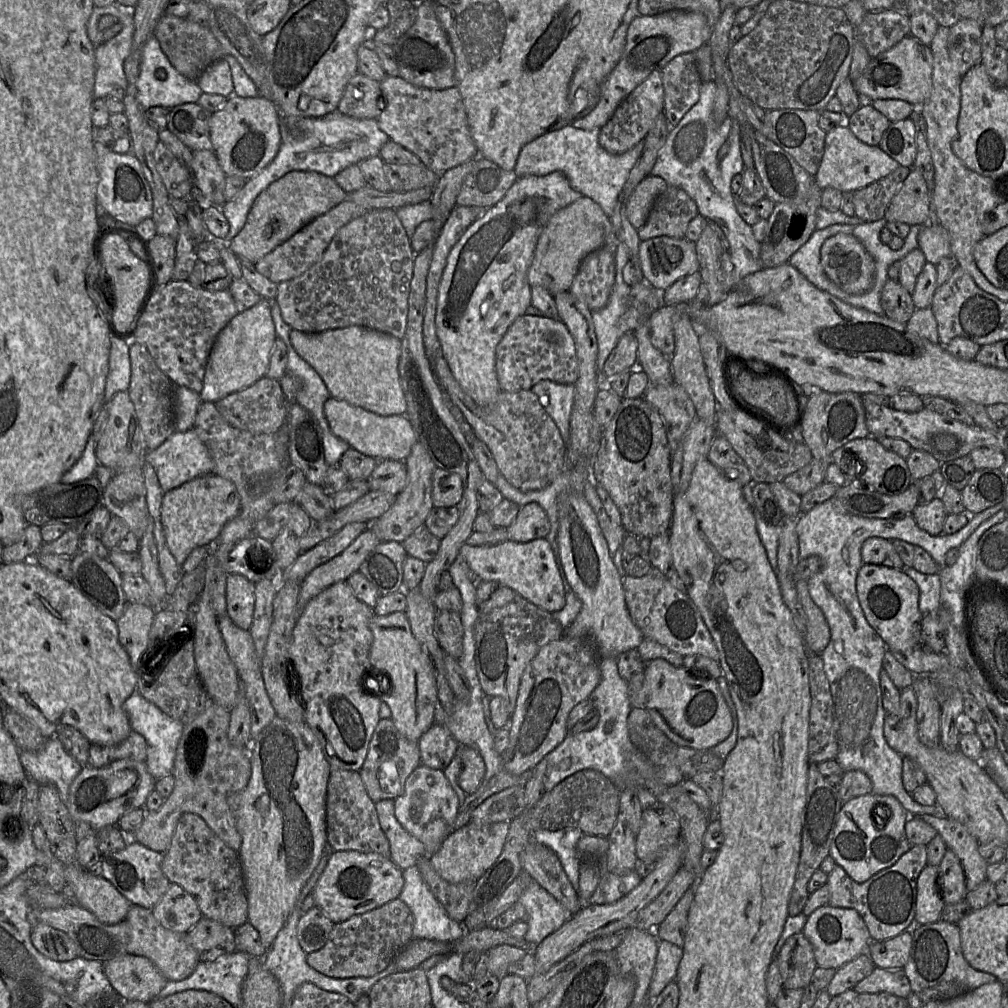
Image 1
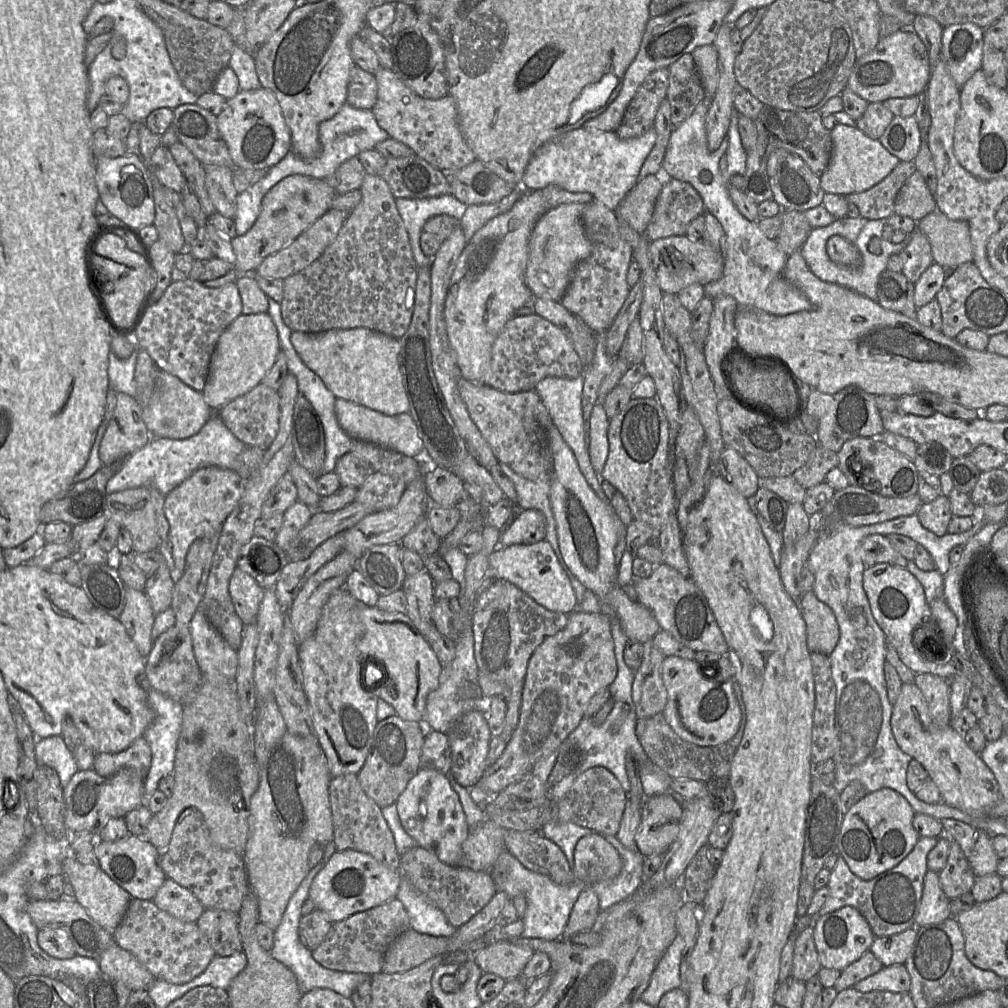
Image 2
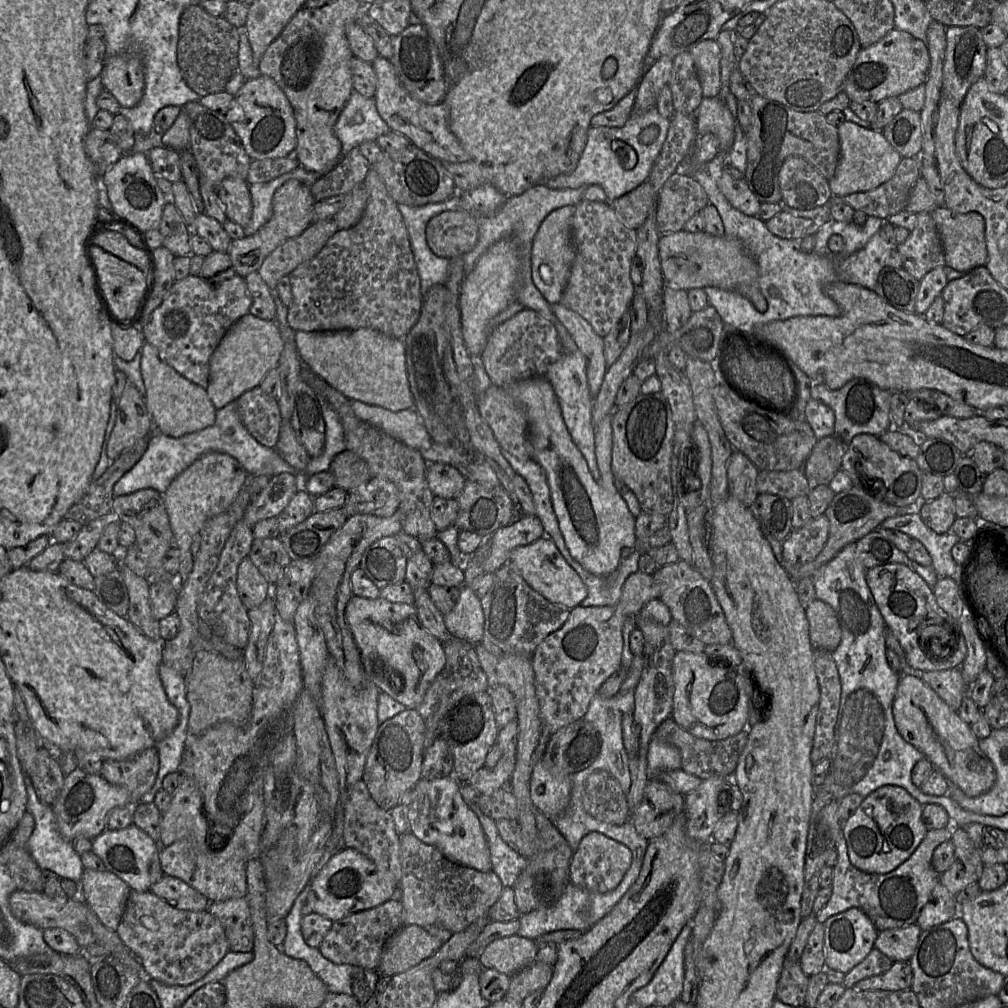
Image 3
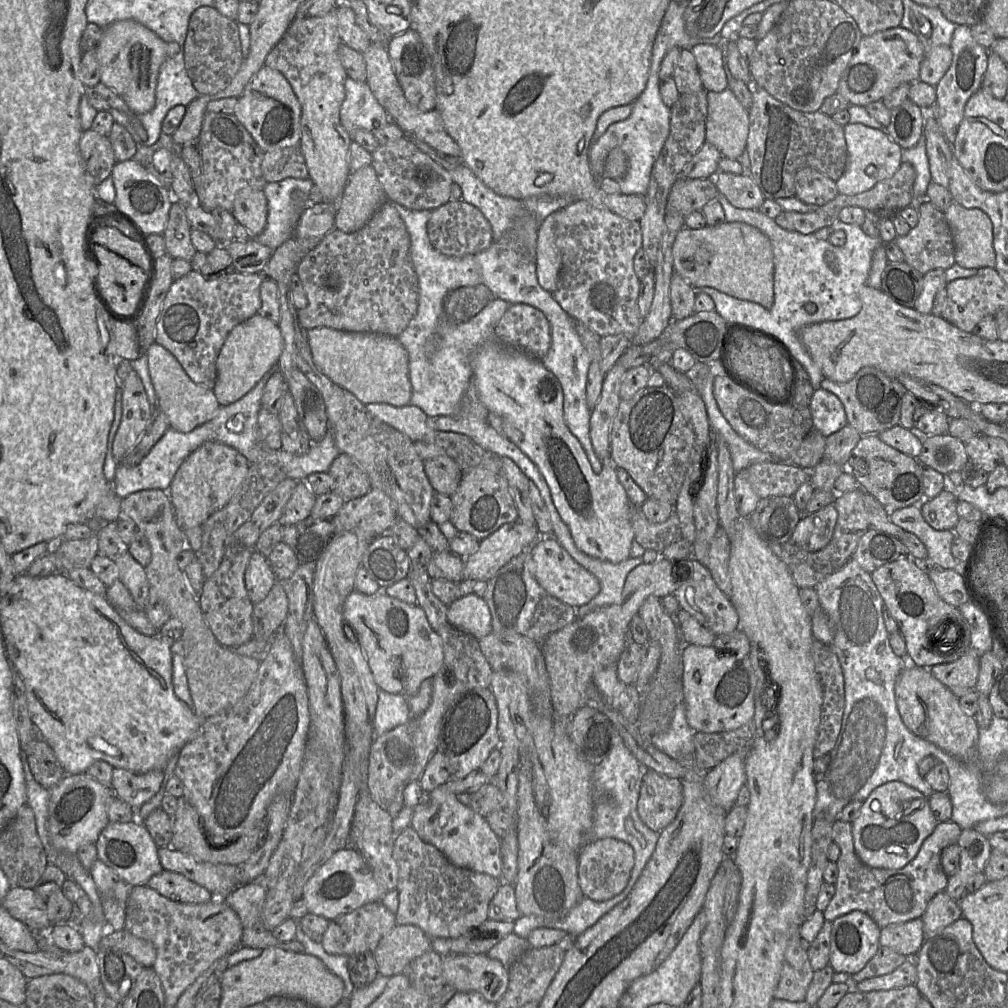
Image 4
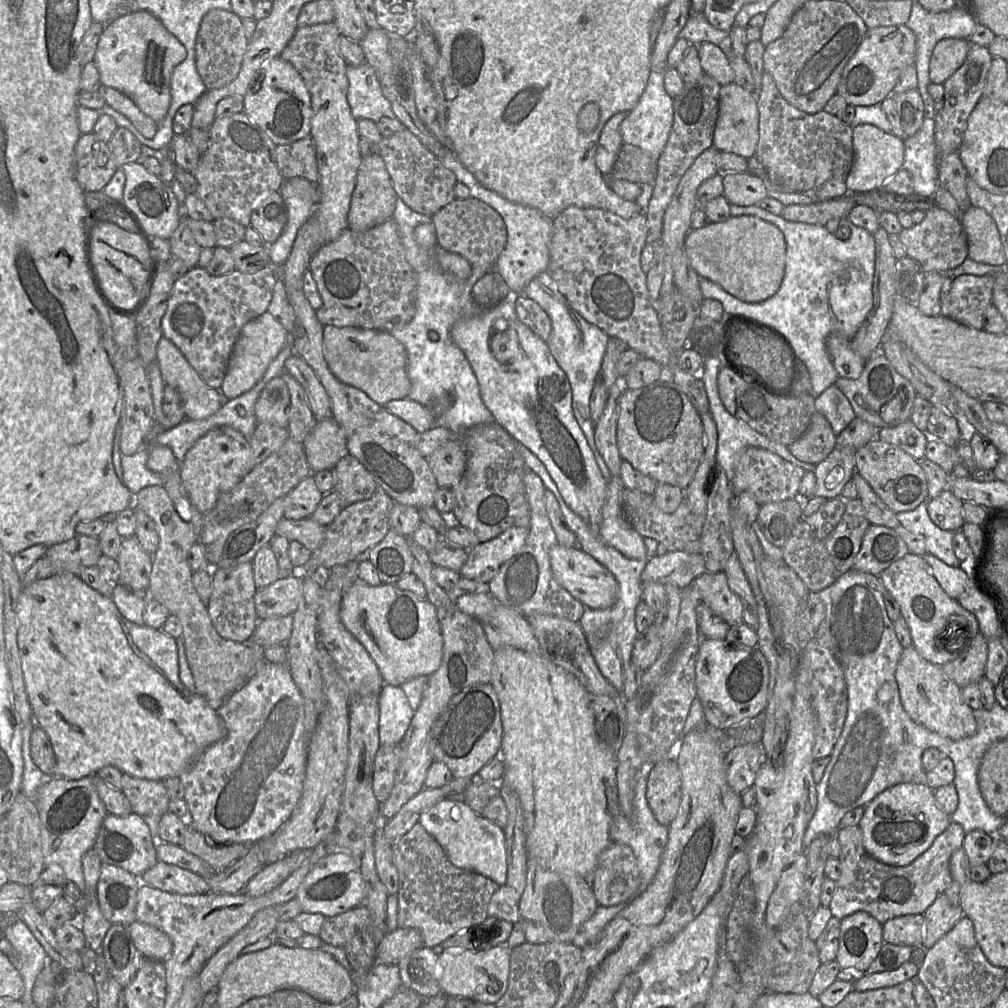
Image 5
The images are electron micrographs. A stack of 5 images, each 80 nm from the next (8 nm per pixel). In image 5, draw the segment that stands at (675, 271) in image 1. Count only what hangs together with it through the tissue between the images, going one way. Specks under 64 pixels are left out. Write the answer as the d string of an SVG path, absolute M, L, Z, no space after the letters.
M731 216L725 222L691 229L683 248L700 277L711 280L747 303L771 298L780 288L784 277L787 248L784 234L774 224L755 216Z

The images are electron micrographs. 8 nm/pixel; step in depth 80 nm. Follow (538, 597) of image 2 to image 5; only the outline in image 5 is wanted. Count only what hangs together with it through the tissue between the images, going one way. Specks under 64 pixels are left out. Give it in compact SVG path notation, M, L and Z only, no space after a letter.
M559 544L549 551L551 570L555 580L586 608L607 609L612 607L618 596L618 583L614 575L579 548L568 548Z

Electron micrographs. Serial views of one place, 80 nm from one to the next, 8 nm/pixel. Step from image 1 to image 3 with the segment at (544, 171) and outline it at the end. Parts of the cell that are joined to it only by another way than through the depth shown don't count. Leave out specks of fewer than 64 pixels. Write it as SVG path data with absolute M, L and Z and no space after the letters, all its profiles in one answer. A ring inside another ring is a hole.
M654 106L641 115L630 115L623 127L590 127L587 132L587 142L581 154L576 168L566 174L561 174L543 183L551 189L578 189L590 185L600 186L611 202L647 181L653 165L658 158L663 143L667 138L670 119L663 117ZM650 126L657 126L659 134L655 141L650 144L643 144L640 141L641 132ZM613 141L622 141L629 145L637 155L637 161L633 168L625 169L624 162L629 157L629 152L622 146L616 145Z

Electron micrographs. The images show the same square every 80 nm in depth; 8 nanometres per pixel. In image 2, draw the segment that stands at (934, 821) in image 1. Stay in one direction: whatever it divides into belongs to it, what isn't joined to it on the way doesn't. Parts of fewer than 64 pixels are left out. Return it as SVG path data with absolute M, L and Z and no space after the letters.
M942 819L943 833L961 847L976 878L995 873L1000 861L991 835L985 830L956 819Z

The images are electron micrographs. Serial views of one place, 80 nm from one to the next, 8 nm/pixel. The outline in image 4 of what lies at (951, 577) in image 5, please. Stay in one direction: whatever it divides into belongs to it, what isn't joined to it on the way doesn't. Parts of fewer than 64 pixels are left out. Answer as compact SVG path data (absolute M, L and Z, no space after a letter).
M933 565L928 573L938 595L948 604L959 608L968 601L968 586L965 575L952 569Z

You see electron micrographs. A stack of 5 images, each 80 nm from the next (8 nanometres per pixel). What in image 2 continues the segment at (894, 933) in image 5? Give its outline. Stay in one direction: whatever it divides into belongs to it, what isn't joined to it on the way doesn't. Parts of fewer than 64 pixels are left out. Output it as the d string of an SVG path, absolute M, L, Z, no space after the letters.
M915 923L912 928L898 934L876 937L869 951L887 967L905 964L920 927Z

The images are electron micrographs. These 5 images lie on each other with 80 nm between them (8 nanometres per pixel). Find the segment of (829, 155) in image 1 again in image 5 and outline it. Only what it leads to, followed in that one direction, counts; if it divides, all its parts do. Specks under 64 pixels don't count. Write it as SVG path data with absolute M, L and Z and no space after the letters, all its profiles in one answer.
M860 124L853 127L853 148L854 162L844 180L849 192L879 189L902 168L904 163L904 140L875 125Z

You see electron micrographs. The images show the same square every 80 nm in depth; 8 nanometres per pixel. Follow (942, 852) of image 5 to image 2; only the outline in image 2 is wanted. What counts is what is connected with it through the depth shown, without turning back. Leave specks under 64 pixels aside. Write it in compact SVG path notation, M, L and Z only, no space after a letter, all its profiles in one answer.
M920 837L913 850L898 865L870 880L857 877L845 860L838 856L827 885L829 896L823 907L811 916L809 927L814 927L823 915L851 906L864 916L875 937L891 936L912 928L919 912L924 877L928 871L927 857L938 838Z

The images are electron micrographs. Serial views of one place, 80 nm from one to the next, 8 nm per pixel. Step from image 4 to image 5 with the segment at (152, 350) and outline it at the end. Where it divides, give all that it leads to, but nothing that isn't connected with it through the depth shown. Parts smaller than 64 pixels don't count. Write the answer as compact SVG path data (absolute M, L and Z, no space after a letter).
M164 337L157 345L156 363L165 386L179 393L185 419L205 419L220 409L219 390L208 386L181 351Z

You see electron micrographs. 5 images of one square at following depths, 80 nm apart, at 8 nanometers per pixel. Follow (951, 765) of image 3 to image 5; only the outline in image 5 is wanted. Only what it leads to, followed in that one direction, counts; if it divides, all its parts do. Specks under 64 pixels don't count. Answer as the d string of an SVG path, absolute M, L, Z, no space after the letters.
M914 646L904 648L895 673L901 704L915 723L942 737L952 740L971 737L977 726L974 710L964 702L961 688L946 676L942 666L924 659Z

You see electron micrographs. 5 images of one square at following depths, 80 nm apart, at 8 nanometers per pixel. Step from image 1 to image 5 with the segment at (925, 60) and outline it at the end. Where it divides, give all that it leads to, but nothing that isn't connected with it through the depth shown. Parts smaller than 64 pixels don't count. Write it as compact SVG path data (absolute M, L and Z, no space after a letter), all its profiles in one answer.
M906 25L868 28L842 72L837 93L853 106L881 103L892 94L902 72L907 67L916 65L916 42L915 33Z

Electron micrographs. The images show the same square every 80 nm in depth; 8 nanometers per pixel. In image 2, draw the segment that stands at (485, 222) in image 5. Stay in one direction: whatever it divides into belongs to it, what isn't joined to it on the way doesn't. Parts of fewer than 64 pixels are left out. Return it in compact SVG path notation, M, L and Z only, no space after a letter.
M438 214L429 218L424 223L420 234L422 252L432 258L441 244L459 225L459 220L447 214Z

